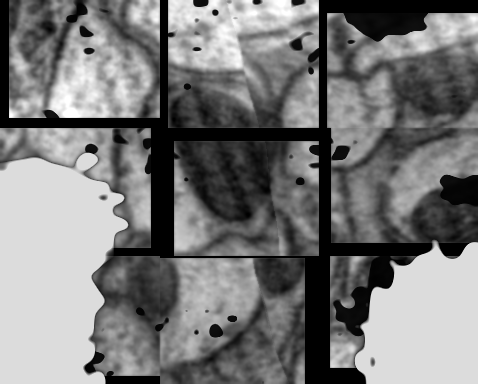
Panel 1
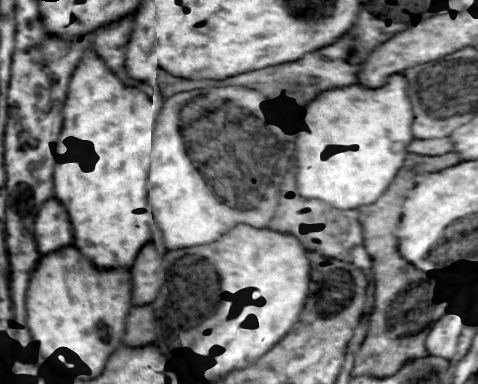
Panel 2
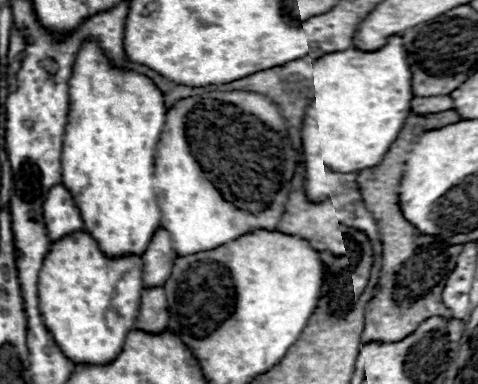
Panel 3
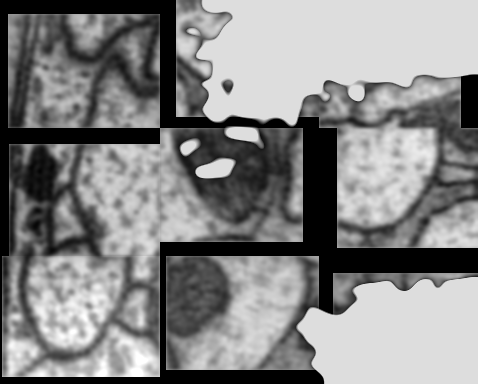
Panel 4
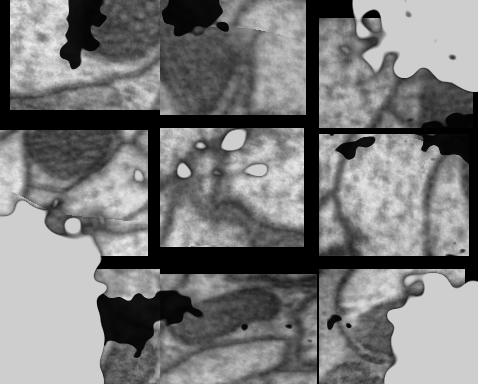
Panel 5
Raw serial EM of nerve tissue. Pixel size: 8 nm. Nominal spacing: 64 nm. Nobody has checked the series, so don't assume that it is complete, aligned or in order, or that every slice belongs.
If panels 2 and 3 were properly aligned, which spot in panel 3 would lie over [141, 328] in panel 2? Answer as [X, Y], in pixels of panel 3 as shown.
[157, 304]

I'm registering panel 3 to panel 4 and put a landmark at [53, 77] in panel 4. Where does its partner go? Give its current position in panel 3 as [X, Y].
[27, 81]

